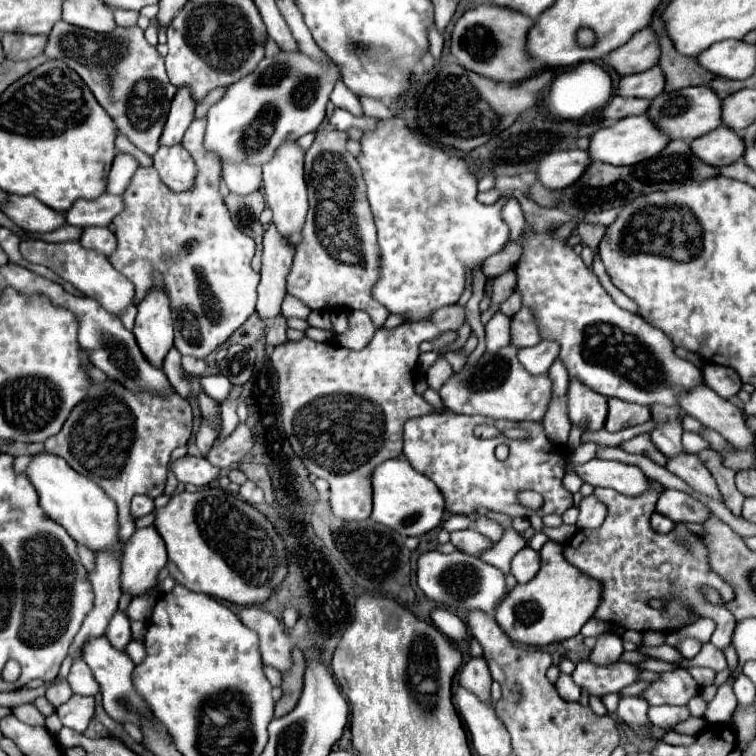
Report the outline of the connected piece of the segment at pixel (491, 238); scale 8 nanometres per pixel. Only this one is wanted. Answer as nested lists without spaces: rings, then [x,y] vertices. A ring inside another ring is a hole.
[[[394,116],[390,120],[378,120],[372,130],[364,132],[364,136],[360,138],[360,146],[362,146],[362,152],[360,152],[360,156],[356,160],[358,160],[360,168],[362,168],[362,176],[364,176],[364,182],[366,182],[366,196],[368,196],[372,214],[374,214],[374,224],[376,224],[376,230],[378,230],[378,252],[380,252],[380,260],[378,260],[380,262],[380,276],[378,276],[376,286],[372,288],[372,298],[378,300],[388,310],[388,314],[400,314],[400,316],[404,316],[406,322],[428,320],[438,308],[456,304],[460,300],[460,296],[464,292],[464,286],[466,286],[466,270],[472,270],[474,266],[482,264],[488,256],[500,252],[504,248],[504,244],[508,242],[508,224],[500,216],[500,210],[502,210],[506,200],[500,200],[494,206],[480,204],[476,200],[478,178],[474,176],[474,172],[470,168],[470,162],[466,158],[460,158],[460,156],[448,152],[442,146],[430,144],[430,142],[418,138],[418,132],[412,130],[404,118]]]

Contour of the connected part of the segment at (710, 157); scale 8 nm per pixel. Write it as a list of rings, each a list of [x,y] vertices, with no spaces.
[[[720,126],[716,128],[716,132],[708,132],[692,140],[692,152],[696,152],[696,156],[700,156],[700,160],[704,160],[706,164],[718,168],[730,166],[744,156],[744,138],[732,128]]]

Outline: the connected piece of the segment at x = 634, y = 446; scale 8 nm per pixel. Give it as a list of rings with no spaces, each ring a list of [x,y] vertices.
[[[650,434],[634,436],[632,440],[622,442],[620,448],[626,450],[626,452],[630,452],[630,454],[646,454],[648,458],[652,458],[652,460],[654,460],[656,464],[660,464],[660,466],[666,466],[666,462],[668,462],[668,458],[666,458],[666,456],[652,444]]]

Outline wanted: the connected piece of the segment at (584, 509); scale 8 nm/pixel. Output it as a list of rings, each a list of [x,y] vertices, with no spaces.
[[[590,494],[590,496],[586,496],[586,498],[582,498],[582,502],[580,502],[580,516],[578,516],[578,528],[582,530],[582,528],[598,528],[604,520],[606,520],[606,506],[594,496],[594,494]]]

